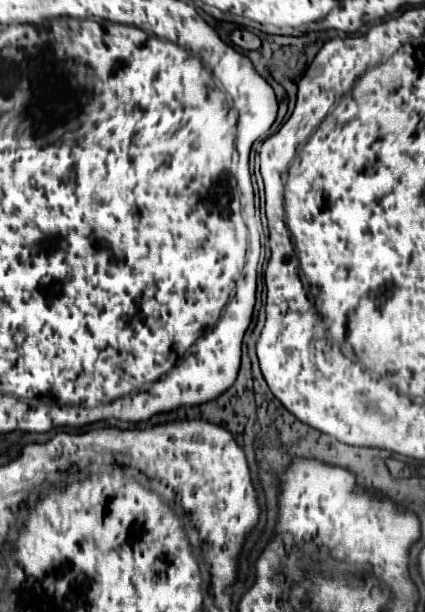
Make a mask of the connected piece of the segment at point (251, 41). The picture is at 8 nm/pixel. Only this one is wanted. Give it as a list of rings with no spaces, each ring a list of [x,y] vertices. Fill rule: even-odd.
[[[238,28],[230,34],[230,40],[234,46],[242,48],[242,50],[258,50],[260,48],[260,38],[254,36],[250,30],[246,28]]]

